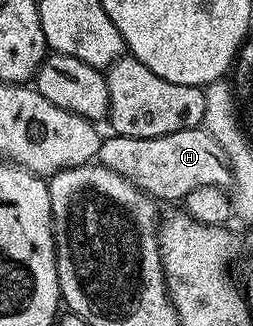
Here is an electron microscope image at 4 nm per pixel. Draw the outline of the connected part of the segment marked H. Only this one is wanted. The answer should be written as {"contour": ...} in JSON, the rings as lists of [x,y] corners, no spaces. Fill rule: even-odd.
{"contour":[[[202,127],[147,139],[111,134],[103,138],[98,150],[97,162],[103,167],[112,169],[112,173],[120,173],[120,177],[132,181],[132,185],[136,185],[155,201],[161,199],[182,201],[188,193],[192,193],[192,189],[197,187],[212,185],[226,189],[232,183],[226,154]]]}

